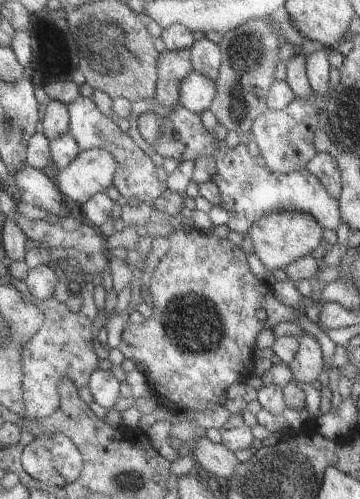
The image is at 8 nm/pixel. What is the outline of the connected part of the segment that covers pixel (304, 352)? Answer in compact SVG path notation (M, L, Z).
M312 333L303 334L298 341L296 355L288 366L294 379L311 384L325 369L320 343Z

